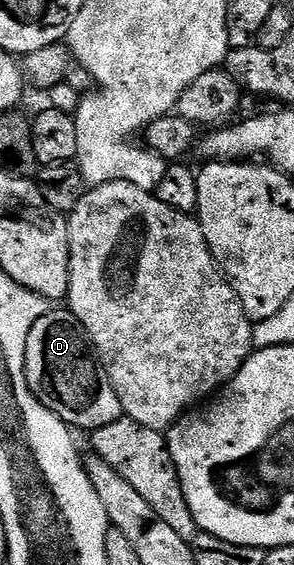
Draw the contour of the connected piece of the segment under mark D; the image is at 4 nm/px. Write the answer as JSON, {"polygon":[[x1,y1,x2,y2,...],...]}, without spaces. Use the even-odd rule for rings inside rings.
{"polygon":[[68,308,50,309,39,320,35,320,35,328,27,336,25,349,25,379,29,390,55,416,64,420,65,425,78,431,92,432,107,424,115,424,123,416,119,396,115,396,115,388,107,376,84,330,77,318]]}

